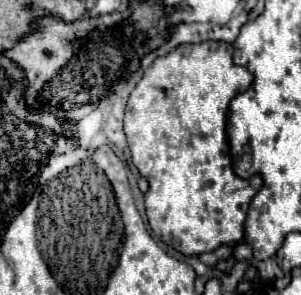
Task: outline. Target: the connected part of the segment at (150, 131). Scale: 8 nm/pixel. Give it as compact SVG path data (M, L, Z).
M201 42L179 46L171 54L157 58L129 96L125 134L131 162L139 174L149 180L149 192L145 194L149 226L163 238L163 242L187 256L211 252L223 244L235 246L245 238L245 216L253 196L263 186L263 178L257 174L245 180L235 174L227 142L227 114L229 102L245 92L251 82L253 74L247 68L233 64L231 44Z

